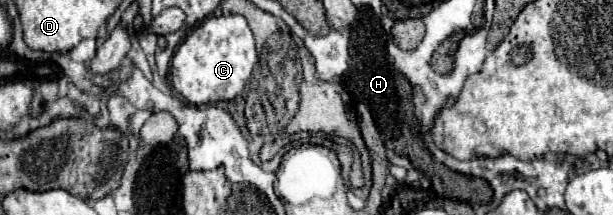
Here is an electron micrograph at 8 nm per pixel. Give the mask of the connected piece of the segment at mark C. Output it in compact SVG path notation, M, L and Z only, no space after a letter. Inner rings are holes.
M213 16L195 28L195 46L179 46L173 56L171 84L189 104L233 100L245 83L255 82L251 76L258 60L255 36L243 16Z

